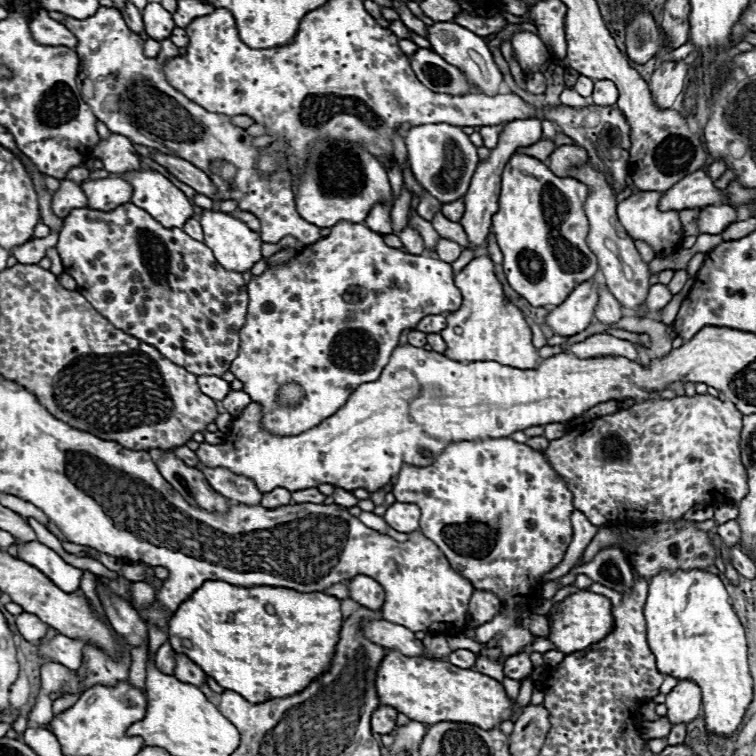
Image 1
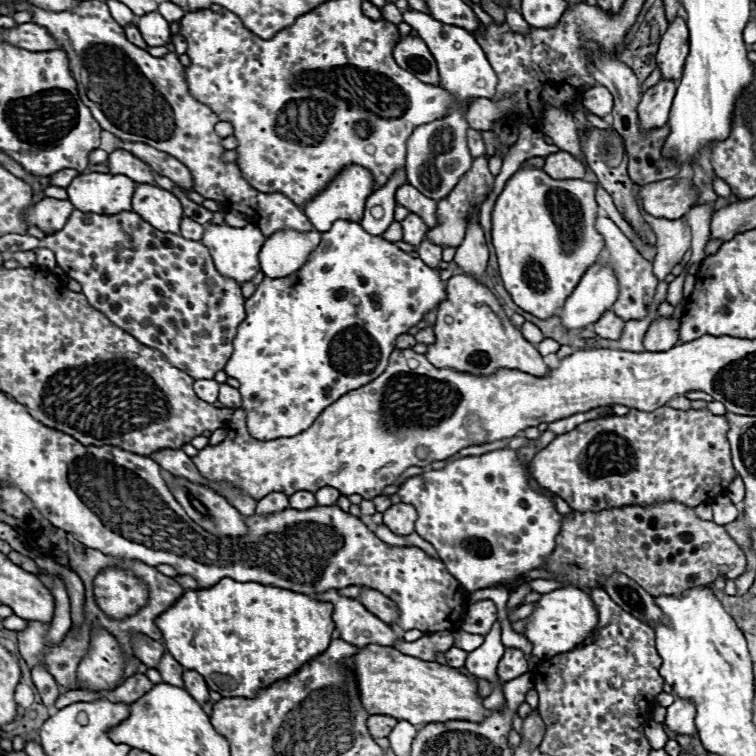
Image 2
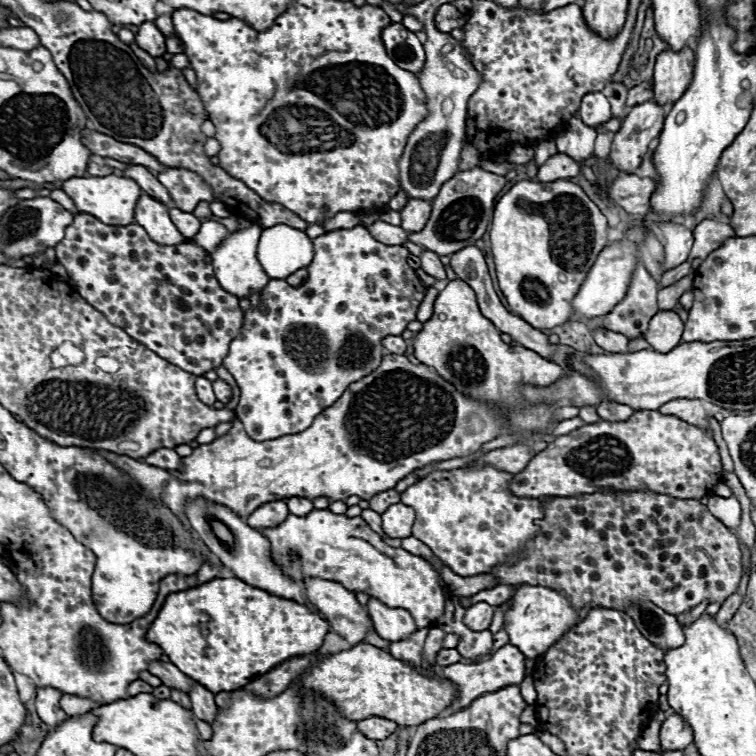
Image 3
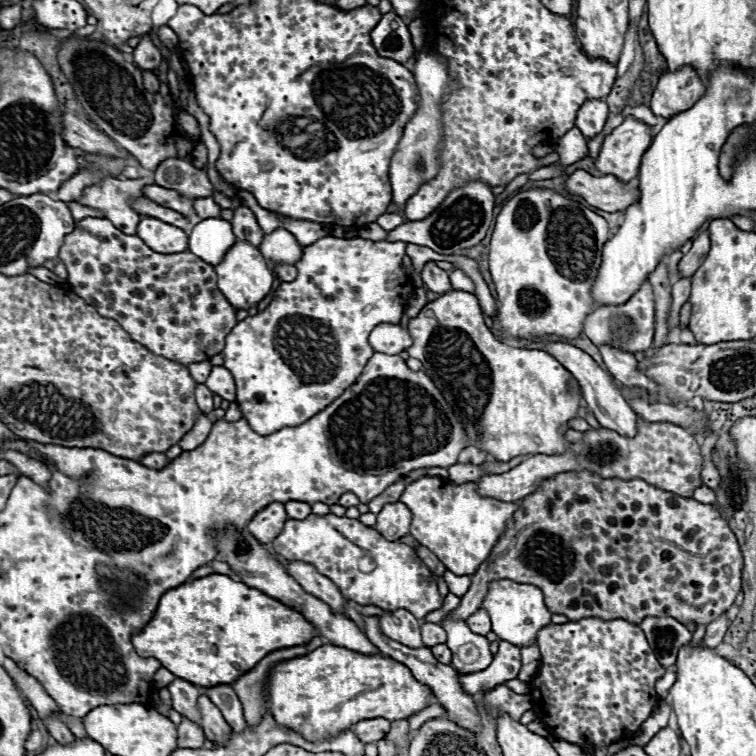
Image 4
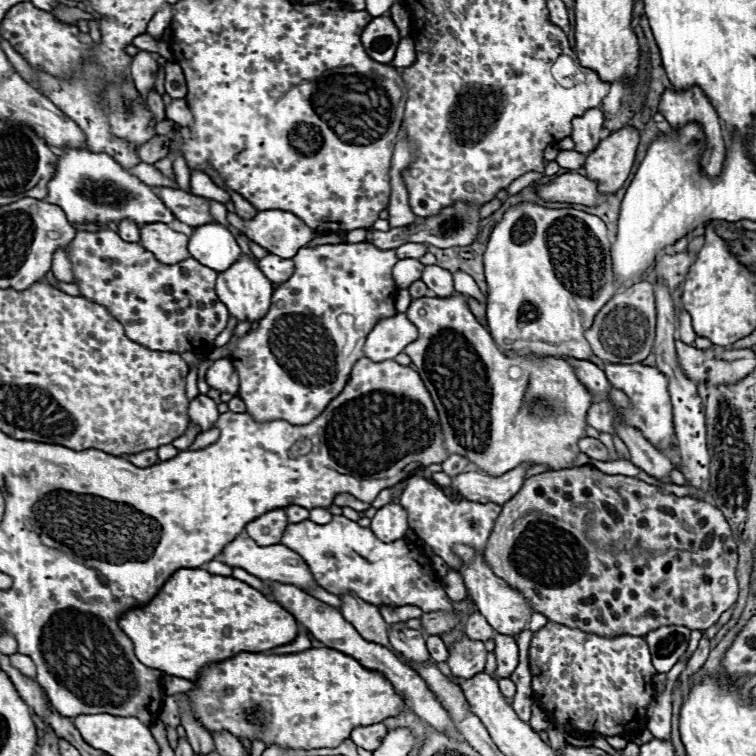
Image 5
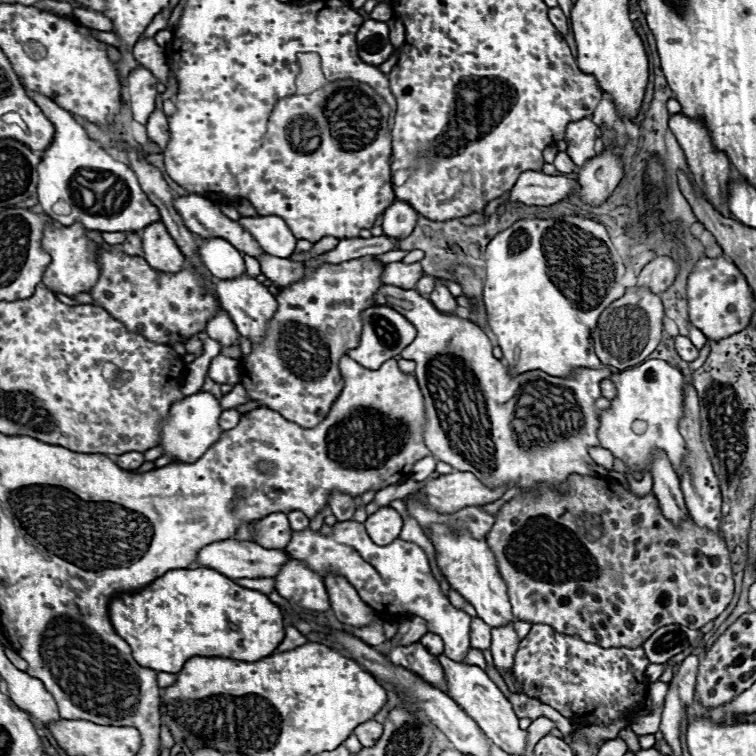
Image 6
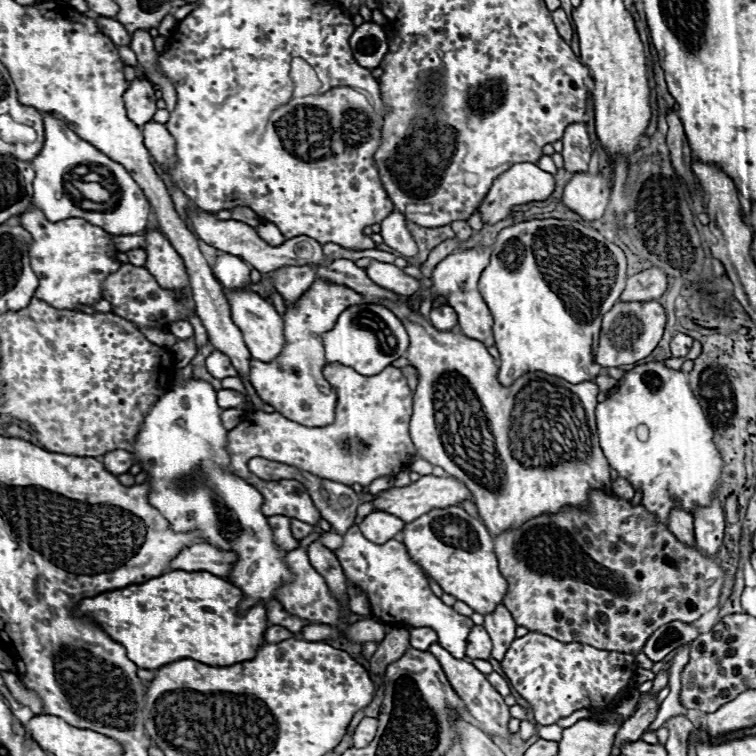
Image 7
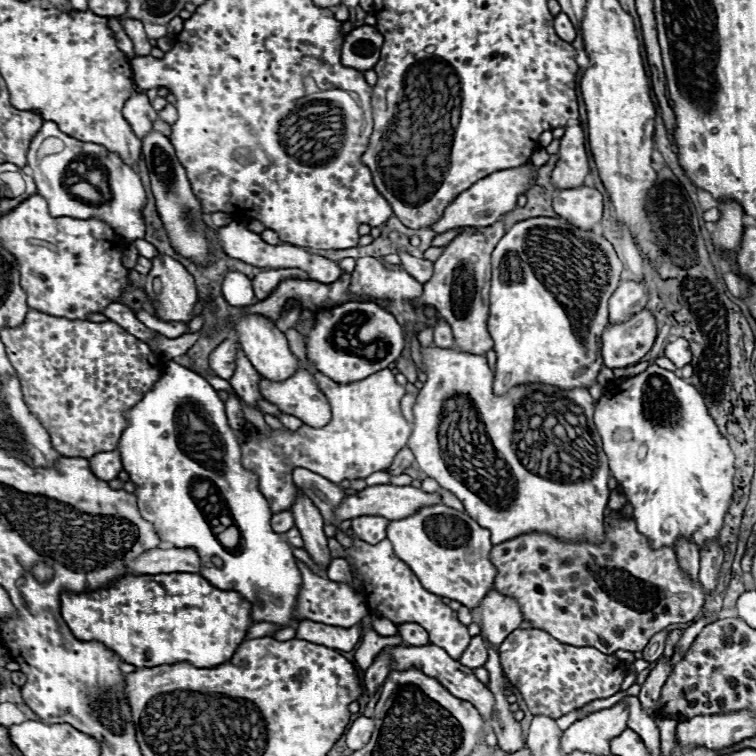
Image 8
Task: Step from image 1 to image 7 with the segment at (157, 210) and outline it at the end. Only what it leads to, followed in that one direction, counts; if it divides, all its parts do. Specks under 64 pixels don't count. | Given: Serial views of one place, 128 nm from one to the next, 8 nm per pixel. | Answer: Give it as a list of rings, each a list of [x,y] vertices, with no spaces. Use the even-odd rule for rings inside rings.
[[[158,230],[146,232],[146,268],[156,278],[162,288],[168,290],[184,290],[184,296],[190,296],[188,274],[182,258],[172,248],[172,244]]]

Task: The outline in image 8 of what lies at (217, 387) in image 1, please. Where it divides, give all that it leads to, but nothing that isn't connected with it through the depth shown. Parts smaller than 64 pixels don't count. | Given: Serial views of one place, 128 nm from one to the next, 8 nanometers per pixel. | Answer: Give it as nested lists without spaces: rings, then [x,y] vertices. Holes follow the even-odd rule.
[[[168,362],[166,372],[154,384],[154,390],[146,392],[144,398],[126,412],[128,428],[124,430],[118,452],[122,456],[124,470],[136,484],[140,514],[150,520],[164,544],[176,548],[196,548],[202,558],[202,576],[216,588],[236,590],[244,600],[252,604],[254,622],[272,622],[292,626],[298,620],[292,618],[298,590],[302,586],[302,576],[292,554],[292,546],[282,540],[270,526],[270,506],[268,500],[258,490],[258,478],[244,470],[240,464],[240,446],[236,442],[234,430],[228,426],[224,402],[218,398],[216,390],[200,374]],[[236,526],[240,530],[240,544],[236,548],[224,548],[216,534]]]

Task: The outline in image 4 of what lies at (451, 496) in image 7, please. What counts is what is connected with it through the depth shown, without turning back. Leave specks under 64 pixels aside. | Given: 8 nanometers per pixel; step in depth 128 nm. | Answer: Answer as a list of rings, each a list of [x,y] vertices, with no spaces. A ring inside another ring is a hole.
[[[638,416],[636,420],[636,436],[620,436],[618,432],[612,432],[608,428],[598,428],[598,430],[586,430],[582,432],[580,442],[568,444],[568,452],[562,454],[536,454],[520,462],[516,468],[504,472],[504,474],[490,474],[480,480],[478,492],[482,496],[506,500],[506,502],[516,502],[540,488],[540,484],[556,474],[564,472],[594,472],[602,478],[620,478],[620,480],[646,480],[648,484],[674,492],[684,498],[692,498],[694,490],[702,486],[702,450],[696,440],[688,430],[684,430],[678,424],[672,422],[648,422]]]

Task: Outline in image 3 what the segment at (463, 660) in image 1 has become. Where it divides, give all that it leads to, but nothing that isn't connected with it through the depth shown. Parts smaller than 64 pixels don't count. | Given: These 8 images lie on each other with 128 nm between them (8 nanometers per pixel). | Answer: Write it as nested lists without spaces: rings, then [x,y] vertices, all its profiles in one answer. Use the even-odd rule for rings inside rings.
[[[442,648],[438,652],[438,656],[436,656],[436,664],[440,664],[440,666],[444,666],[444,664],[456,664],[460,660],[462,660],[462,656],[460,656],[460,652],[456,648]]]

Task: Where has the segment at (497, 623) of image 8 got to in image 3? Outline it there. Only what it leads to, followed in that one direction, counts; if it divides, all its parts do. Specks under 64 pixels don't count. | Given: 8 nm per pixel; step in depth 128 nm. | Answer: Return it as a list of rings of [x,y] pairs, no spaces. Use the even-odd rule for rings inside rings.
[[[506,644],[502,648],[498,648],[488,660],[478,662],[478,664],[450,664],[450,666],[440,666],[440,672],[444,678],[452,680],[454,684],[458,684],[458,692],[460,698],[458,702],[452,704],[452,708],[448,708],[444,714],[452,714],[452,712],[460,712],[462,708],[468,708],[468,704],[472,704],[472,700],[476,700],[478,696],[484,696],[488,692],[496,692],[504,686],[510,684],[520,684],[526,676],[526,658],[518,648],[512,648],[512,644]]]

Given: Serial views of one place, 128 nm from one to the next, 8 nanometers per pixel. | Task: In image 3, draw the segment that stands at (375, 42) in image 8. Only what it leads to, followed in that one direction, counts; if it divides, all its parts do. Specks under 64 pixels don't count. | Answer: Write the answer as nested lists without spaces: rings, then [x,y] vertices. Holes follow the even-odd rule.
[[[390,24],[382,32],[382,40],[388,56],[404,70],[420,74],[424,68],[424,48],[414,32],[402,24]],[[420,56],[420,58],[418,58]]]

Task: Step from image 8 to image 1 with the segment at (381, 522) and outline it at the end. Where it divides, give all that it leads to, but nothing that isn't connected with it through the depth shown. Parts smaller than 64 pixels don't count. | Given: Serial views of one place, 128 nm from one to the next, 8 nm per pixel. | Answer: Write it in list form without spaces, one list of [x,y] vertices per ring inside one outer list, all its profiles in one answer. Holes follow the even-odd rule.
[[[394,502],[386,514],[384,520],[388,522],[388,526],[392,526],[398,532],[414,532],[418,530],[418,522],[420,522],[420,508],[416,504],[402,504],[402,502]]]

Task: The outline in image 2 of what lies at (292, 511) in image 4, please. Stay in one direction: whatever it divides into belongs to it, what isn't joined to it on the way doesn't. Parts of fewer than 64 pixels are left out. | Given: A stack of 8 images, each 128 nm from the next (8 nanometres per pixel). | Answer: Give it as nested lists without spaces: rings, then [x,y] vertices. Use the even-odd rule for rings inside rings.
[[[296,492],[290,496],[290,506],[296,510],[312,508],[312,506],[316,506],[316,498],[312,492]]]

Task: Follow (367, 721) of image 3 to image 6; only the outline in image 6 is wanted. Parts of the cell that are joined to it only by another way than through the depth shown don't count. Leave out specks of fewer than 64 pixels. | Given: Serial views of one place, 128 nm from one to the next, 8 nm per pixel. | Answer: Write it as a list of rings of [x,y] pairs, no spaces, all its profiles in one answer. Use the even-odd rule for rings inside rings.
[[[376,720],[364,722],[364,724],[360,724],[360,726],[354,730],[354,734],[356,734],[356,738],[360,740],[362,746],[368,746],[368,748],[370,748],[370,746],[376,744],[376,740],[382,736],[382,724],[376,722]]]

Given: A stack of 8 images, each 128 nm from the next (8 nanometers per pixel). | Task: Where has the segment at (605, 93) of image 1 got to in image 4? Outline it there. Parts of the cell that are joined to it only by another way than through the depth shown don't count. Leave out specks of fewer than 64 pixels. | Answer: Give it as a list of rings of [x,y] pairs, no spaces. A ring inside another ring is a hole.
[[[586,100],[578,110],[576,126],[588,140],[592,140],[604,128],[606,118],[608,118],[608,104],[604,100]]]

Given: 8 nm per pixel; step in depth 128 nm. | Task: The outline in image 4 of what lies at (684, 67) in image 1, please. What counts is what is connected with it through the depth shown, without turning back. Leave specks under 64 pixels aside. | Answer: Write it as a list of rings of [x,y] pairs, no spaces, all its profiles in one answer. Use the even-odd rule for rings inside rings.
[[[630,116],[604,138],[602,150],[596,158],[596,168],[602,174],[614,174],[616,178],[628,182],[638,176],[640,158],[650,144],[650,126]]]

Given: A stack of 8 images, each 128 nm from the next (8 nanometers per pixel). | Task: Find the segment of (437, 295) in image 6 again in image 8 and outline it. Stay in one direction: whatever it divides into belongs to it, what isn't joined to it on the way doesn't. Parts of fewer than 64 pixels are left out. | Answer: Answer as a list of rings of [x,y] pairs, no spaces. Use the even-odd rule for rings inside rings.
[[[438,318],[438,322],[434,324],[434,344],[440,348],[452,348],[454,346],[450,324],[444,318]]]

